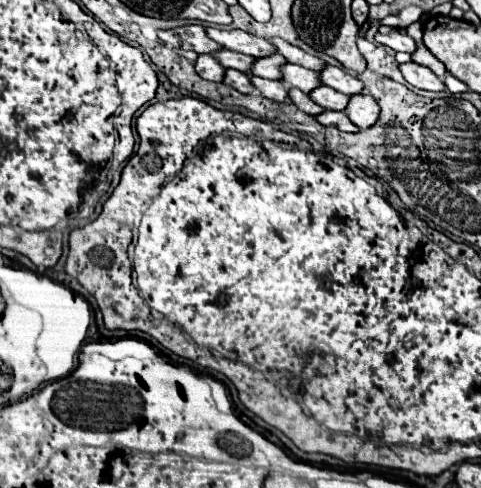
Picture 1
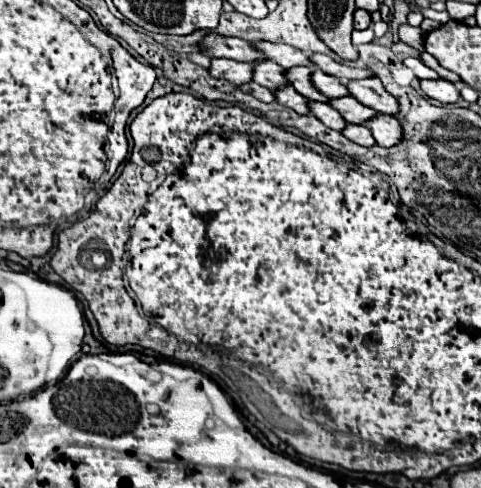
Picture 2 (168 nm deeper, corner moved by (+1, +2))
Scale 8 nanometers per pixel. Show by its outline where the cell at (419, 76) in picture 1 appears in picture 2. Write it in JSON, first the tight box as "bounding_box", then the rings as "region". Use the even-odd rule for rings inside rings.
{"bounding_box":[421,79,461,103],"region":[[[437,79],[437,81],[421,81],[421,89],[427,97],[437,99],[439,103],[457,103],[461,99],[457,87],[445,79]]]}

